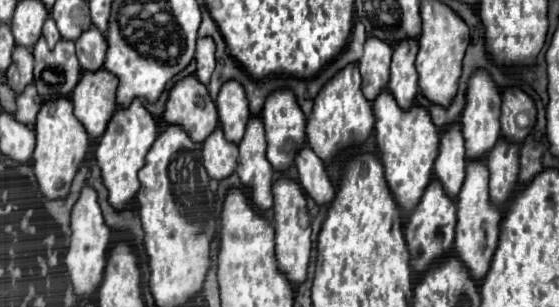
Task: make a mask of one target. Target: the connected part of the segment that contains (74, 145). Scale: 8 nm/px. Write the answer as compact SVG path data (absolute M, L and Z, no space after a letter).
M57 98L47 100L35 122L35 134L37 134L37 148L33 154L33 170L41 188L41 194L49 200L65 198L69 194L71 182L87 154L89 148L89 136L83 128L83 124L73 114L73 104L69 98Z

